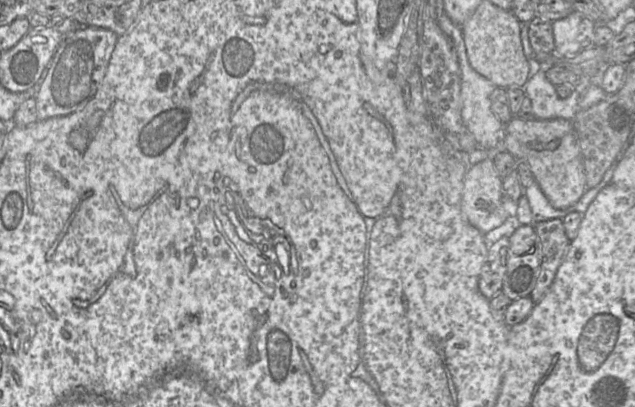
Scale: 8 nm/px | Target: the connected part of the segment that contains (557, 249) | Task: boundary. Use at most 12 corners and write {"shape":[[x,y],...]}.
{"shape":[[561,218],[534,223],[541,265],[529,296],[550,288],[570,240]]}

